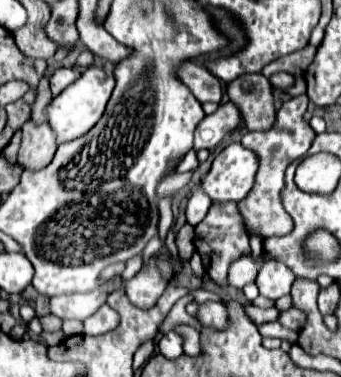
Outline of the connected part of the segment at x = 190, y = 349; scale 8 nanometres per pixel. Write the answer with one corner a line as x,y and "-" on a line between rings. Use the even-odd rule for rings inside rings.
188,325
176,327
176,329
180,329
180,333
184,335
184,353
186,355
198,355
200,353
200,343
198,343
200,333

